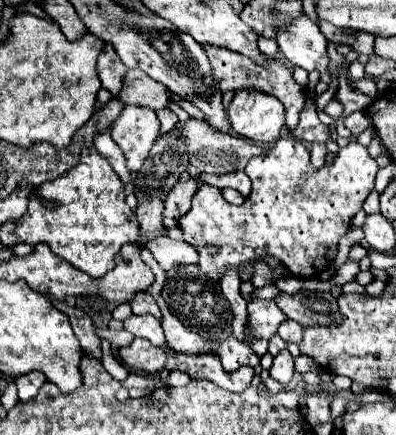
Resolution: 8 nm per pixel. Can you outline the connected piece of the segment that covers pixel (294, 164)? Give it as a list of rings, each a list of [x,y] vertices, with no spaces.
[[[280,137],[266,155],[254,157],[248,161],[244,169],[252,181],[252,191],[246,203],[232,205],[224,200],[218,187],[200,185],[192,197],[192,209],[178,219],[178,227],[182,229],[182,237],[186,243],[196,247],[198,251],[198,269],[214,283],[220,285],[220,279],[228,269],[236,268],[240,281],[250,281],[248,267],[262,261],[264,257],[278,259],[294,277],[314,277],[330,267],[338,253],[338,239],[346,235],[352,217],[362,209],[366,197],[374,189],[374,177],[378,173],[376,161],[368,155],[366,147],[356,141],[350,141],[346,147],[338,151],[338,157],[330,167],[322,167],[312,171],[308,149],[302,141],[294,137]]]

